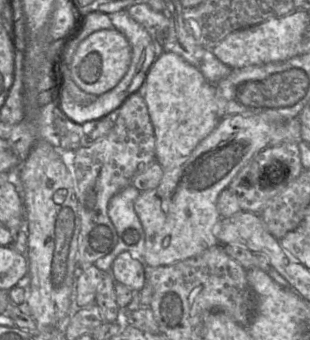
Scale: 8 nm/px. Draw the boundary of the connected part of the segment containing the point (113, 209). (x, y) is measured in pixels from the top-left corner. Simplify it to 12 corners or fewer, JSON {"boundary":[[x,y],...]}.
{"boundary":[[129,185],[109,201],[118,242],[93,263],[111,272],[129,252],[143,264],[145,233],[134,210],[140,192]]}

